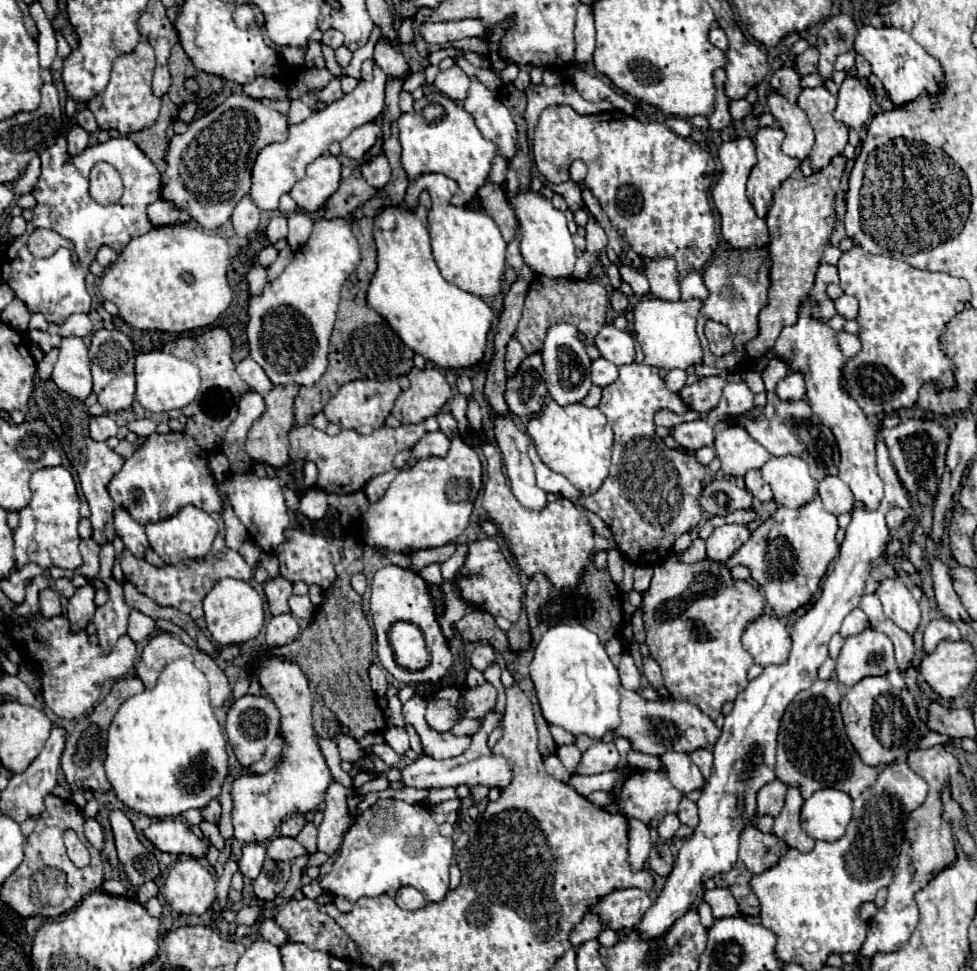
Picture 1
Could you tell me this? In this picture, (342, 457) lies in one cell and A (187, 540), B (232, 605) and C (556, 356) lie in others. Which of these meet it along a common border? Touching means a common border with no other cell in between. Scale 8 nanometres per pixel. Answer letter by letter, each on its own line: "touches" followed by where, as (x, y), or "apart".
A: apart
B: apart
C: apart

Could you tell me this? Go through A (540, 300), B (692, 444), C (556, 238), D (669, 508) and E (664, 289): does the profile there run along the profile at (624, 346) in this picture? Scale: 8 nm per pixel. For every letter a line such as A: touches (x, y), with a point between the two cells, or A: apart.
A: touches (596, 334)
B: apart
C: apart
D: touches (634, 349)
E: apart

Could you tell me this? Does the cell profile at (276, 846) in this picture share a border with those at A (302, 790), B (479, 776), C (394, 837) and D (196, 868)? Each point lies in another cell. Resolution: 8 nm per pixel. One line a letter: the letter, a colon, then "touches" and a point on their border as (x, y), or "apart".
A: touches (271, 838)
B: apart
C: apart
D: apart

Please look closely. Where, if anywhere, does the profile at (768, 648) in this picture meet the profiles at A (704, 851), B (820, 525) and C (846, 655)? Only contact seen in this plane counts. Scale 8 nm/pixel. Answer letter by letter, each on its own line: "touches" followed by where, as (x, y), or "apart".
A: touches (788, 655)
B: touches (777, 616)
C: apart

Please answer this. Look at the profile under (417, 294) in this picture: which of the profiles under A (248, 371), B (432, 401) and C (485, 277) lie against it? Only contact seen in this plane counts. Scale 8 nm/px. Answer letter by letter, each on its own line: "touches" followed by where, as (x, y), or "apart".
A: apart
B: touches (436, 366)
C: touches (434, 257)

